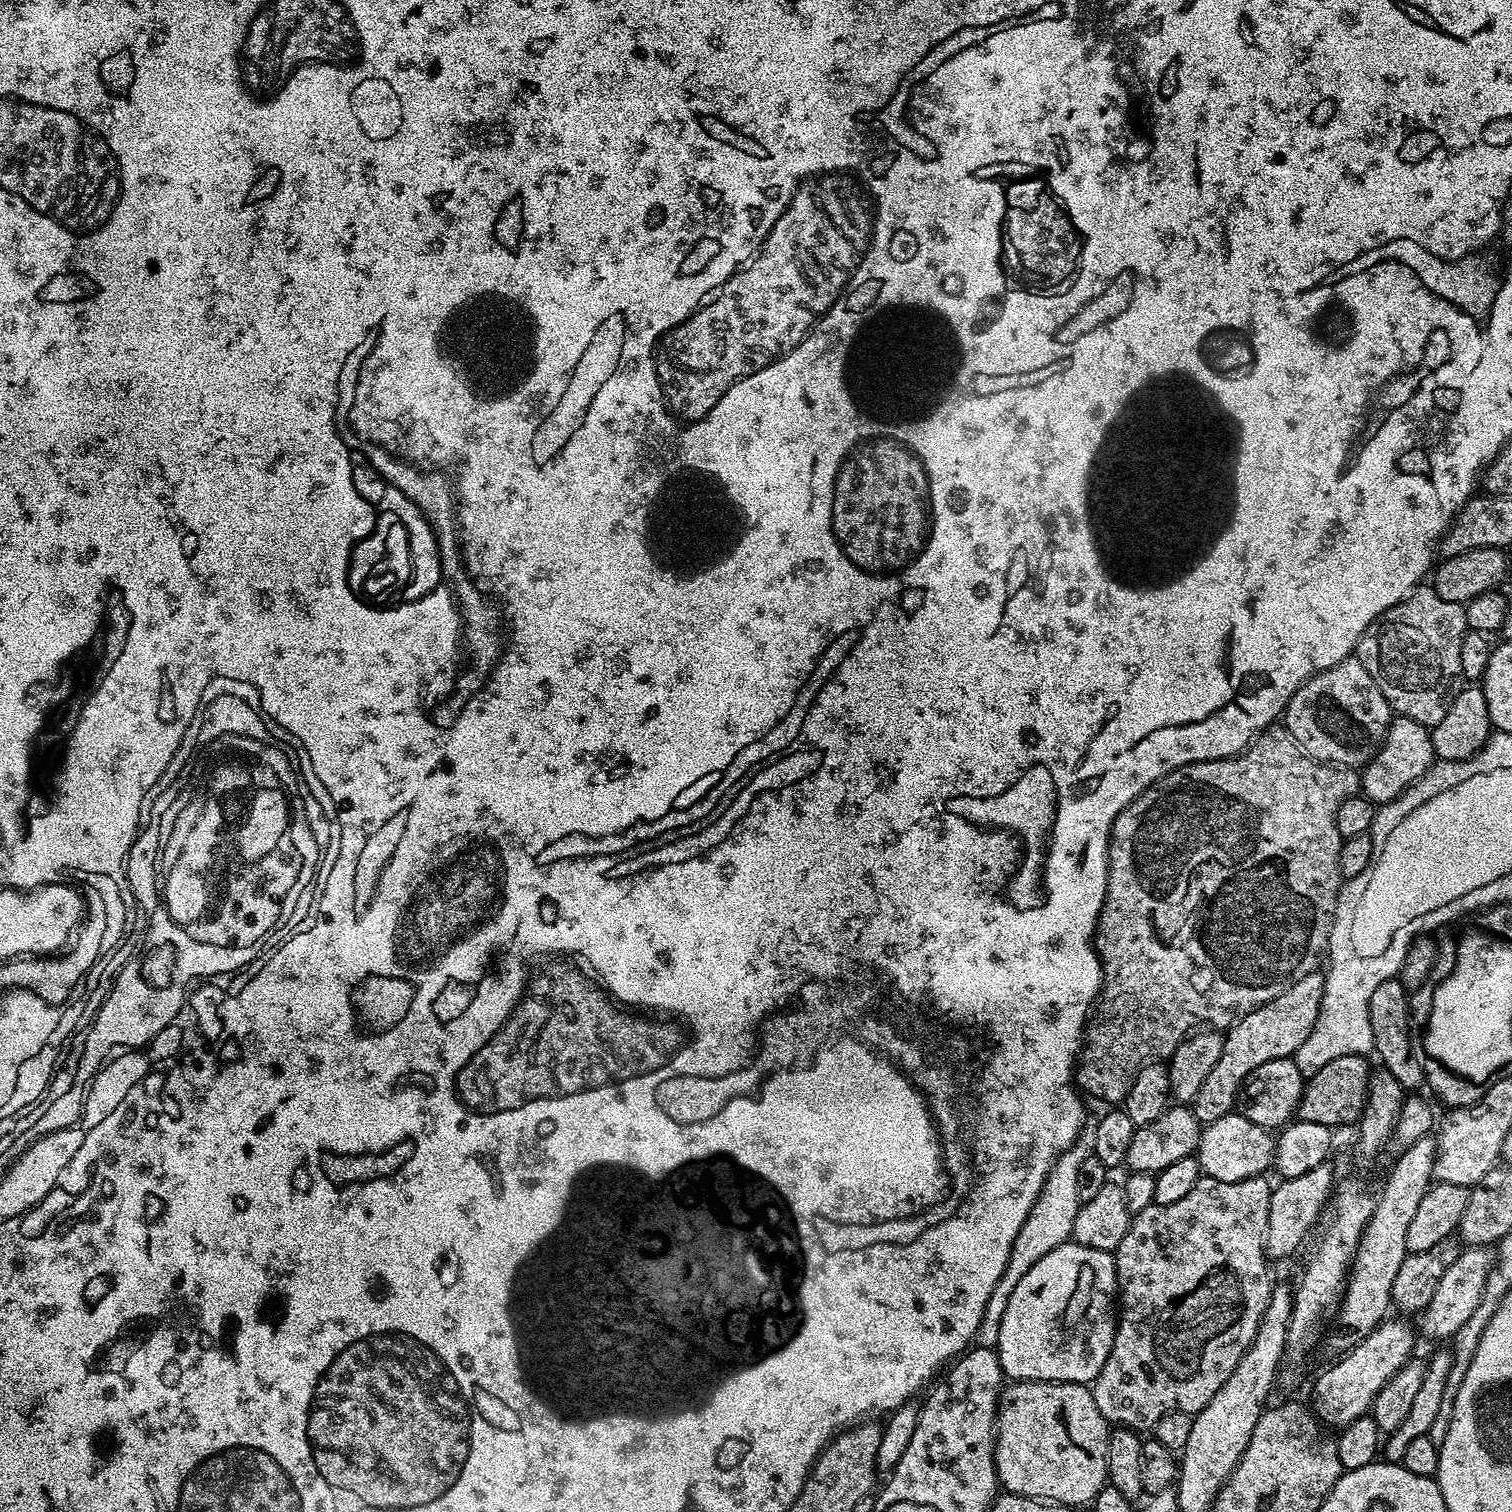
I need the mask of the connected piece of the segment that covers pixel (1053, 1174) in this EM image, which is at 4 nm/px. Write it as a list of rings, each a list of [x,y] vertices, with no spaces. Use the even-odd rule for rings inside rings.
[[[1086,1126],[1080,1131],[1080,1136],[1072,1147],[1067,1148],[1054,1162],[1026,1222],[1022,1222],[1022,1230],[1018,1230],[1018,1238],[1014,1238],[1014,1246],[1010,1250],[1006,1270],[998,1286],[994,1286],[994,1294],[990,1294],[990,1302],[986,1302],[982,1322],[978,1322],[975,1347],[995,1348],[998,1342],[998,1329],[1002,1326],[1002,1314],[1006,1314],[1006,1302],[1010,1302],[1010,1294],[1014,1294],[1014,1286],[1022,1282],[1026,1270],[1030,1270],[1030,1266],[1034,1266],[1038,1258],[1046,1258],[1050,1250],[1069,1243],[1074,1230],[1074,1218],[1078,1218],[1078,1210],[1081,1206],[1078,1198],[1078,1170],[1082,1167],[1082,1158],[1086,1158],[1093,1151],[1094,1136],[1094,1127]]]

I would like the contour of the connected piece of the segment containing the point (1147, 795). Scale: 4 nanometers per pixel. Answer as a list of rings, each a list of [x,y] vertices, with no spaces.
[[[1273,726],[1261,732],[1236,756],[1225,760],[1194,762],[1166,774],[1158,782],[1151,784],[1142,795],[1134,798],[1130,806],[1123,808],[1118,818],[1114,818],[1114,826],[1108,839],[1108,885],[1094,937],[1104,982],[1100,986],[1094,1011],[1088,1017],[1082,1047],[1074,1065],[1074,1084],[1081,1093],[1089,1092],[1094,1099],[1105,1100],[1108,1106],[1123,1105],[1136,1071],[1146,1063],[1160,1062],[1171,1057],[1189,1031],[1188,1024],[1197,1020],[1200,1023],[1197,1025],[1227,1030],[1237,1020],[1241,1020],[1258,1006],[1278,998],[1278,994],[1285,992],[1297,980],[1306,978],[1306,974],[1321,967],[1328,951],[1332,920],[1336,917],[1336,899],[1342,887],[1342,837],[1336,825],[1336,815],[1339,807],[1359,792],[1360,772],[1357,769],[1320,763],[1300,749],[1287,728]]]

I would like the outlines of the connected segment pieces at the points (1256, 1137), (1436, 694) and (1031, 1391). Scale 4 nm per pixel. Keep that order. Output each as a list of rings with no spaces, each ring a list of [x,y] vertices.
[[[1233,1110],[1228,1115],[1218,1118],[1218,1122],[1203,1125],[1200,1141],[1196,1147],[1196,1161],[1200,1163],[1201,1173],[1210,1178],[1218,1178],[1218,1182],[1242,1182],[1246,1178],[1264,1176],[1267,1168],[1271,1169],[1276,1154],[1276,1141],[1273,1133],[1268,1133],[1263,1123],[1257,1122],[1251,1115],[1239,1116],[1239,1111]]]
[[[1420,586],[1412,595],[1390,606],[1390,610],[1386,610],[1378,619],[1370,622],[1370,626],[1366,626],[1362,638],[1356,644],[1354,655],[1360,659],[1362,666],[1366,666],[1366,670],[1370,670],[1370,678],[1378,682],[1378,690],[1382,690],[1386,702],[1396,716],[1405,716],[1432,729],[1438,726],[1438,722],[1442,722],[1449,699],[1457,687],[1456,680],[1461,679],[1460,643],[1467,631],[1469,627],[1464,605],[1446,602],[1446,598],[1438,598],[1438,594],[1430,586]]]
[[[1017,1380],[1009,1383],[1006,1388],[1006,1399],[999,1405],[996,1417],[996,1479],[999,1487],[1005,1493],[1014,1496],[1028,1496],[1031,1500],[1043,1500],[1053,1504],[1067,1504],[1069,1506],[1075,1506],[1075,1504],[1091,1505],[1105,1484],[1108,1483],[1106,1450],[1108,1449],[1109,1431],[1110,1425],[1098,1410],[1098,1402],[1094,1402],[1092,1389],[1089,1385],[1067,1384],[1066,1382],[1054,1382],[1053,1380]]]

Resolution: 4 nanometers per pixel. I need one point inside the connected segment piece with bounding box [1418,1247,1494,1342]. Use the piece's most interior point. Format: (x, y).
(1459, 1290)

